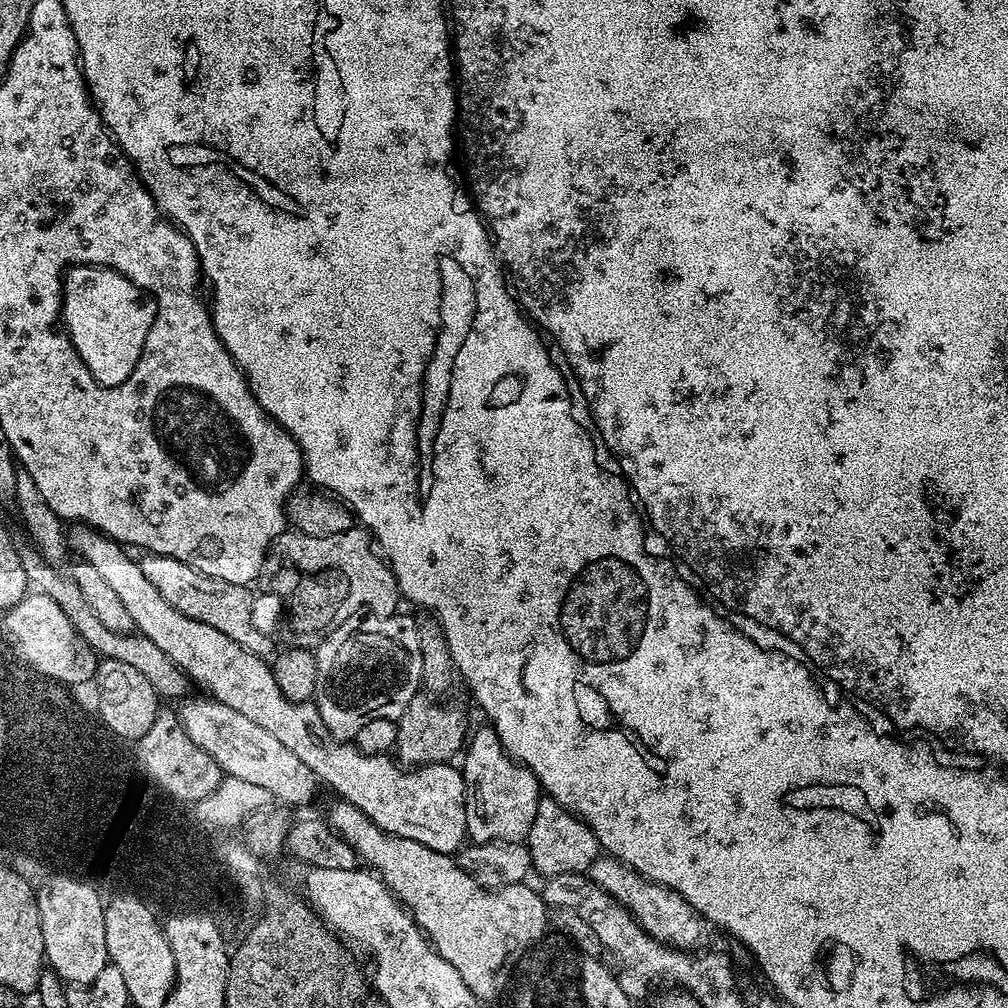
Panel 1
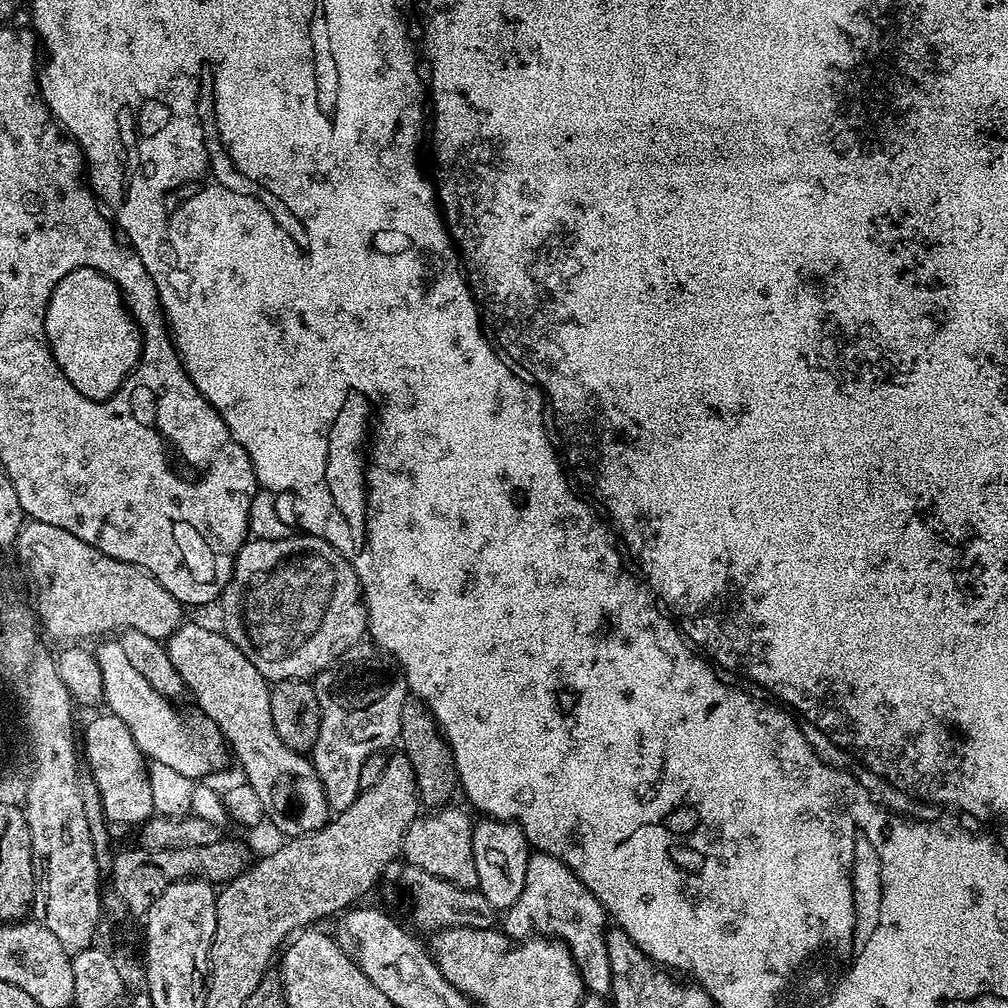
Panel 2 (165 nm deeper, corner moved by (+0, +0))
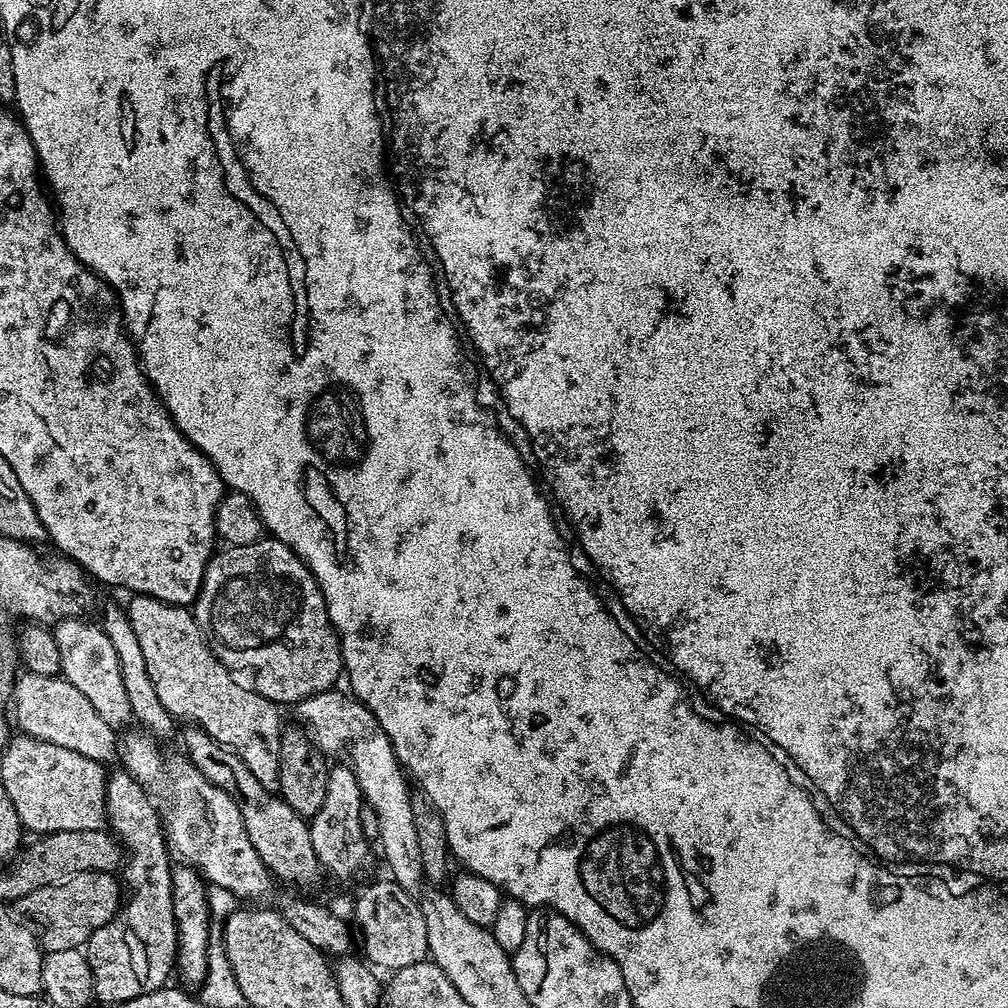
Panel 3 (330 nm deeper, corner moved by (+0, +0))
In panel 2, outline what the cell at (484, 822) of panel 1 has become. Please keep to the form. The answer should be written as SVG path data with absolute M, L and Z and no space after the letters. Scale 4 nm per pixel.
M491 818L481 821L473 825L471 842L478 890L493 910L507 910L514 906L514 902L518 902L518 894L522 894L530 845L523 830L515 822Z

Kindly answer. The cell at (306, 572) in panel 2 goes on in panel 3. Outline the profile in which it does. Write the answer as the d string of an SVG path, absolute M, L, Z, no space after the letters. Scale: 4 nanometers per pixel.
M261 538L246 546L233 544L223 550L225 552L217 551L212 559L209 560L204 571L204 582L200 586L200 592L196 595L194 605L196 625L202 629L203 635L208 641L208 646L212 649L214 655L233 673L252 672L251 687L255 688L258 694L262 694L277 706L285 706L284 704L295 706L300 701L310 698L314 694L335 689L337 687L336 679L339 676L341 679L344 667L344 660L340 656L340 640L336 637L336 628L328 617L328 607L324 601L322 590L318 586L314 574L304 565L304 561L298 558L298 554L294 554L294 550L290 546L286 546L281 540L275 538Z

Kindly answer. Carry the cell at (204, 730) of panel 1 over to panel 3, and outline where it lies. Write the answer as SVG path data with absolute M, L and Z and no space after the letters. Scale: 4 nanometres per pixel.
M65 618L55 621L54 635L61 655L63 678L86 694L86 699L98 710L103 721L108 722L115 730L122 729L127 720L133 719L130 702L126 698L126 686L122 686L122 670L118 670L118 654L106 638L99 623L87 624L84 618Z

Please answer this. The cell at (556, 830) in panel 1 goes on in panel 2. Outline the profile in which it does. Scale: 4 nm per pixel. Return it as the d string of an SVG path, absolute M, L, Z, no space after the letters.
M545 852L529 855L522 894L518 894L518 902L514 902L514 906L507 909L503 916L502 931L512 937L513 941L539 934L567 944L580 977L584 979L585 989L601 998L611 993L610 958L606 954L604 941L604 905L598 902L598 898L594 898L592 891L561 860Z

